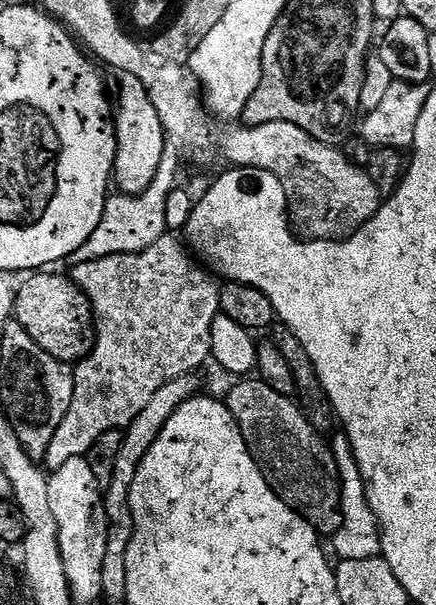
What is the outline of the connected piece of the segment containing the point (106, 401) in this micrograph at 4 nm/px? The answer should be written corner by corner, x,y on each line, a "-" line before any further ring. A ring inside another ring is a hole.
176,236
154,240
150,248
137,254
106,256
102,260
78,264
71,267
70,277
92,305
96,343
92,345
92,352
87,358
75,363
74,400
70,404
70,412
66,412
66,420
58,424
58,432
54,432
54,440
50,440
46,459
49,471
62,468
62,464
71,458
85,457
98,436
127,428
138,412
150,404
154,392
158,392
162,384
170,384
170,380
181,378
183,374
192,374
204,361
207,363
212,357
210,328
220,313
220,286
217,279

